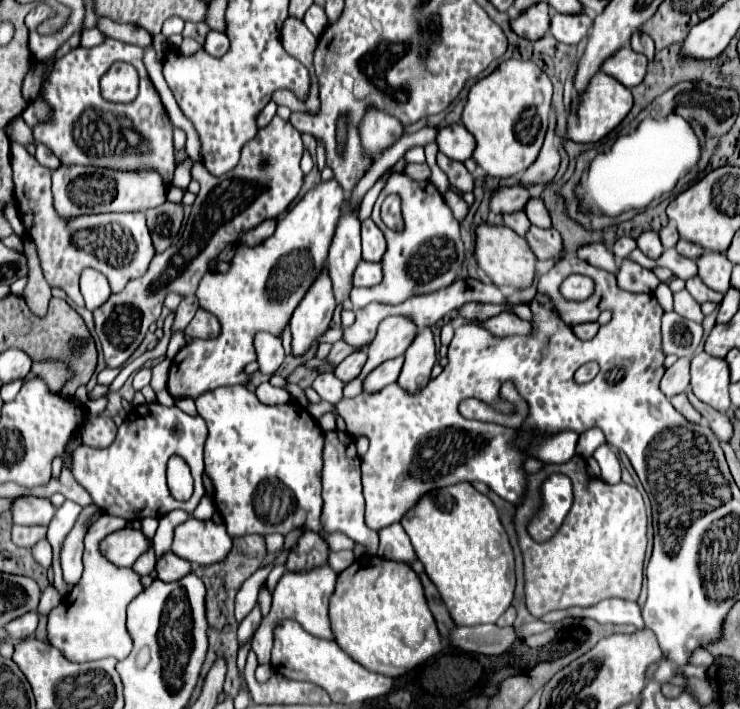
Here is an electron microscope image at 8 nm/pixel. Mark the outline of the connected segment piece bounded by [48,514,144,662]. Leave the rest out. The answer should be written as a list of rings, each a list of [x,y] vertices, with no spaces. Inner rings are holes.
[[[102,514],[98,518],[96,526],[92,526],[84,538],[84,574],[80,582],[64,598],[64,604],[59,604],[48,614],[48,640],[70,662],[88,662],[108,656],[124,660],[134,646],[132,636],[126,628],[126,606],[132,598],[144,592],[140,574],[136,574],[132,568],[112,564],[100,550],[100,542],[126,524],[128,522],[120,516]]]

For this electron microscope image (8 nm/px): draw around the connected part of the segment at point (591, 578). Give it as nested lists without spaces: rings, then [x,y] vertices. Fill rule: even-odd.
[[[576,456],[566,464],[548,464],[539,472],[528,475],[526,496],[522,504],[516,506],[514,524],[524,554],[526,606],[536,618],[560,608],[590,607],[612,596],[638,600],[648,538],[644,500],[634,486],[624,482],[612,486],[602,480],[588,480],[582,456]],[[553,473],[566,474],[572,480],[574,504],[564,526],[556,532],[556,538],[538,544],[528,534],[527,525],[541,507],[540,486]]]

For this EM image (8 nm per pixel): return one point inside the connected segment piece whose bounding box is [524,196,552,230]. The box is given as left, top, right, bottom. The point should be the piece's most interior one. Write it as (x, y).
(539, 216)

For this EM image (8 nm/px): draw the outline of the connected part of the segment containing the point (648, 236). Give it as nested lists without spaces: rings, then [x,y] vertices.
[[[644,232],[644,234],[640,234],[640,238],[636,242],[638,242],[638,248],[652,260],[658,260],[664,252],[664,246],[658,238],[658,232]]]

